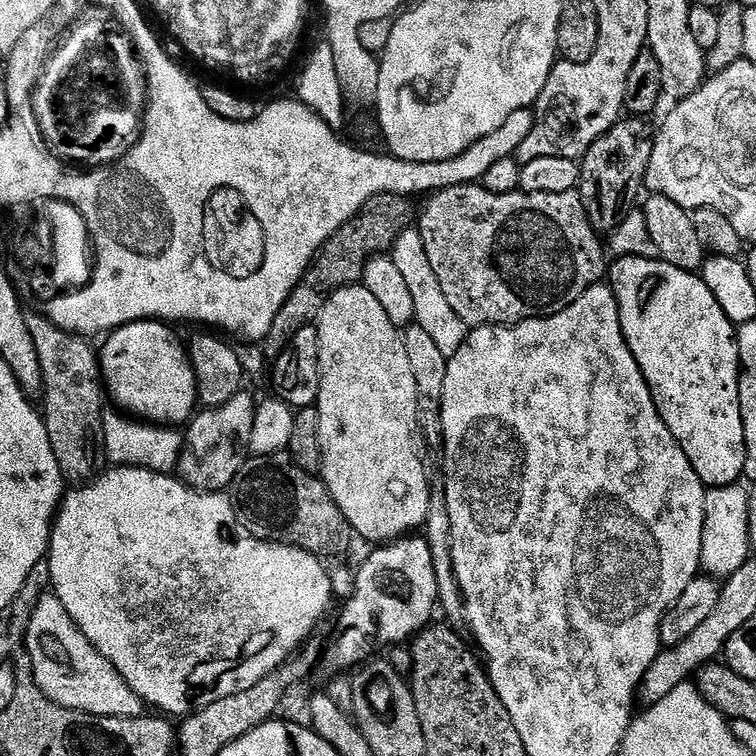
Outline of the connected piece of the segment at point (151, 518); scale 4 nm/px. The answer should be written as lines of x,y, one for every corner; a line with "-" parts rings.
123,466
109,467
95,480
72,491
65,495
52,525
52,541
46,557
52,579
51,591
60,599
62,606
66,606
66,614
70,614
72,621
100,651
102,658
109,660
114,670
122,674
130,690
134,690
145,705
152,707
153,704
161,708
156,710
169,717
190,716
214,702
222,702
222,698
230,698
234,694
242,694
242,690
250,690
250,686
258,686
262,678
280,667
311,637
308,635
315,630
316,623
332,604
332,580
324,569
325,561
301,548
251,536
236,517
236,506
231,495
189,488
183,480
167,471
151,472
148,468

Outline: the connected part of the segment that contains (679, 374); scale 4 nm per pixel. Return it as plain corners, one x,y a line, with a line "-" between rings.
622,256
615,263
616,265
613,268
611,265
610,268
610,287
616,293
616,301
620,307
620,321
624,337
650,386
650,394
654,398
654,406
658,406
658,414
662,418
662,422
666,422
670,434
674,434
678,446
682,446
686,458
690,458
690,466
694,466
705,489
725,488
737,483
744,476
746,466
746,434
742,426
742,406
740,405
740,355
736,341
737,325
733,324
730,318
726,318
722,306
718,306
718,298
714,298
714,294
710,294
710,286
706,286
706,282
697,273
687,272
659,258
647,260
646,258

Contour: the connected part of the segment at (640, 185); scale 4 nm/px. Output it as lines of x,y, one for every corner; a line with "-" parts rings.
641,117
621,119
581,159
578,191
596,232
611,234
633,209
640,190
643,191
656,137
655,129
648,123

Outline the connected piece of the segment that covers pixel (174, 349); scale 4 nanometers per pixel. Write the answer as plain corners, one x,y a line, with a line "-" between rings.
136,320
107,333
98,352
100,375
117,409
145,422
184,426
197,411
198,386
189,349
172,328
159,320

